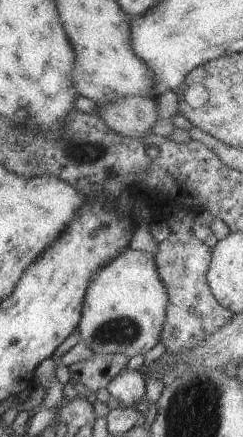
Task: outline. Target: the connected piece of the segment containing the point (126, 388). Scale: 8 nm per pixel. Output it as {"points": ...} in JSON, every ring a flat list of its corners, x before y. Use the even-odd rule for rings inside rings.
{"points":[[124,368,107,385,108,393,126,407,146,407,146,381,141,370]]}

